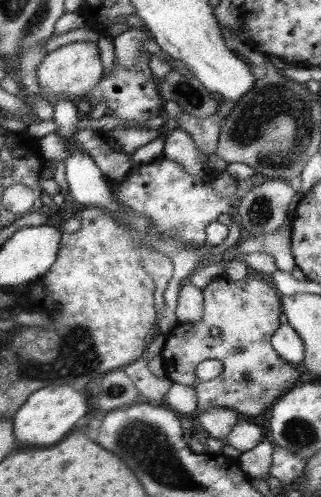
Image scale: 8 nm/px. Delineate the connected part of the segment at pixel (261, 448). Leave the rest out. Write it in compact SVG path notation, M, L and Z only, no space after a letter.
M264 438L253 449L241 453L238 461L242 475L249 477L251 481L254 479L265 479L270 475L274 446L273 443Z

